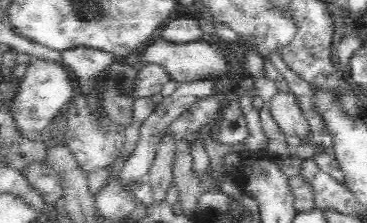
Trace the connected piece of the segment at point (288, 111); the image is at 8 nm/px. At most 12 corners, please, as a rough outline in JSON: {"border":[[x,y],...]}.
{"border":[[292,93],[268,104],[280,132],[308,142],[308,123]]}

